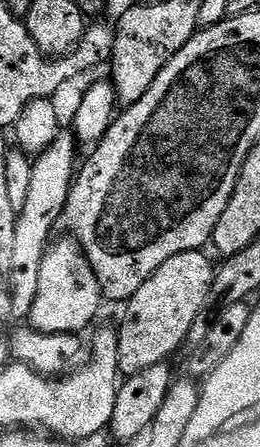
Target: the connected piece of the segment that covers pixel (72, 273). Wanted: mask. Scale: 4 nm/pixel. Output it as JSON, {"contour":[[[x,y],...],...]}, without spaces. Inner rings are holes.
{"contour":[[[65,237],[61,241],[60,247],[54,248],[53,246],[44,256],[41,272],[38,273],[38,293],[26,319],[34,330],[40,331],[42,334],[84,333],[84,330],[95,321],[96,314],[100,311],[100,303],[102,304],[100,282],[94,269],[88,264],[87,255],[71,238]]]}

